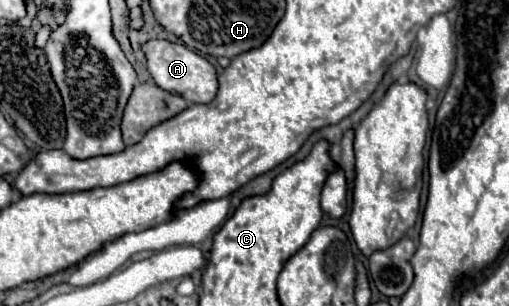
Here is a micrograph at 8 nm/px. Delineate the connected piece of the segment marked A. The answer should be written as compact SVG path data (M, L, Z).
M159 39L147 41L143 45L143 53L147 55L149 73L161 89L165 89L173 95L181 95L189 103L211 103L215 99L215 95L219 91L217 71L205 57L197 55L195 51L187 49L181 43L169 43L169 41L159 41Z

